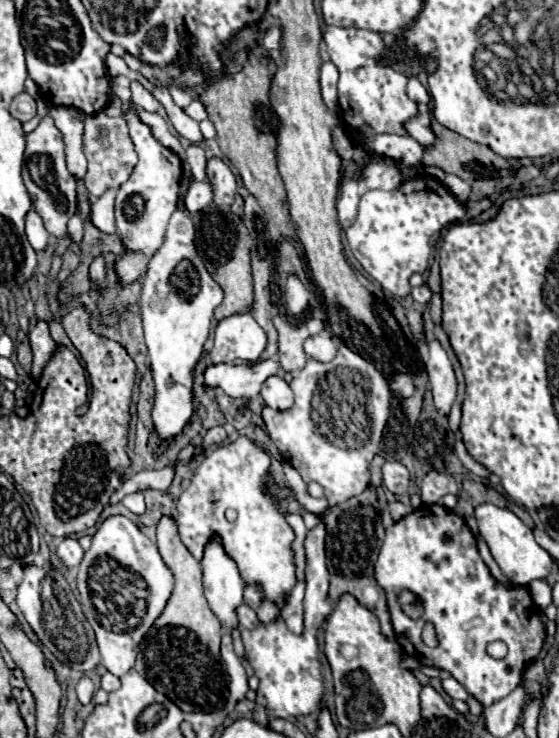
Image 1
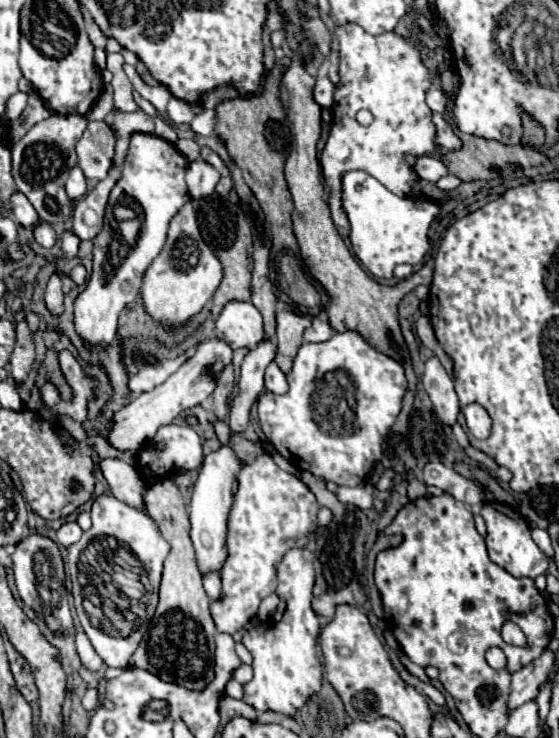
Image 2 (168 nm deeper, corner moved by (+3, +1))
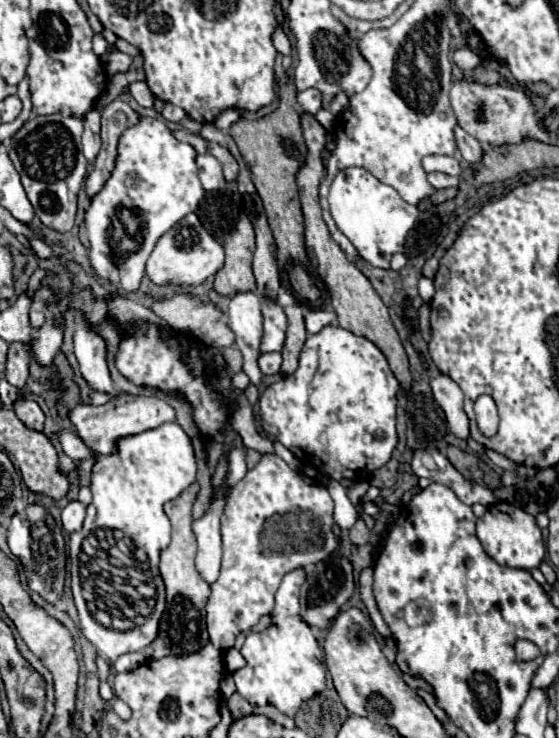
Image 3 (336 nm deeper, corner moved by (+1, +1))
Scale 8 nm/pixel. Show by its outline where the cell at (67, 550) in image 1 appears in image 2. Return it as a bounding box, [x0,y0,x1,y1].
[57,522,83,548]

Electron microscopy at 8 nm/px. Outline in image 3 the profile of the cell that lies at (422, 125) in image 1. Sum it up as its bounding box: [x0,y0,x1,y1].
[455,126,483,164]

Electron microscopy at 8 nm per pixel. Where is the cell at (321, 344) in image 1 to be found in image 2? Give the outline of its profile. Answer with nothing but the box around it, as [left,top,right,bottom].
[305,318,335,342]

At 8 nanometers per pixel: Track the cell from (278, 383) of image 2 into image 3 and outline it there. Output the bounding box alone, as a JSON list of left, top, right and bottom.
[259,352,281,376]

